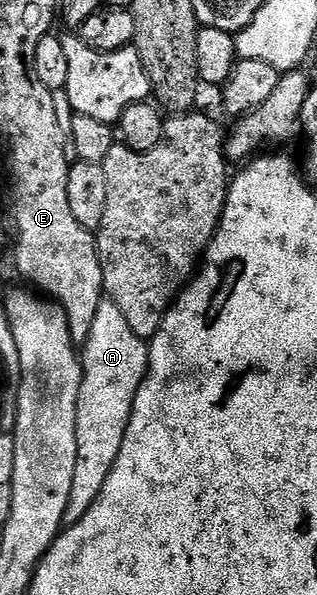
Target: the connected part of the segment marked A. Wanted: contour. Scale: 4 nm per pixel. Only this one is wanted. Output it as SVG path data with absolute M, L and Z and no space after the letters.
M109 299L100 303L96 310L96 319L92 319L92 329L88 331L88 339L80 349L82 362L82 386L78 392L76 407L76 471L72 474L72 495L68 495L68 507L64 507L63 526L74 525L84 517L88 507L96 503L96 495L104 491L104 483L108 483L108 475L120 455L120 447L124 443L124 431L128 431L128 423L132 415L132 403L136 391L140 391L140 383L146 374L150 362L149 344L132 327L128 327L128 319L124 319L120 307Z

